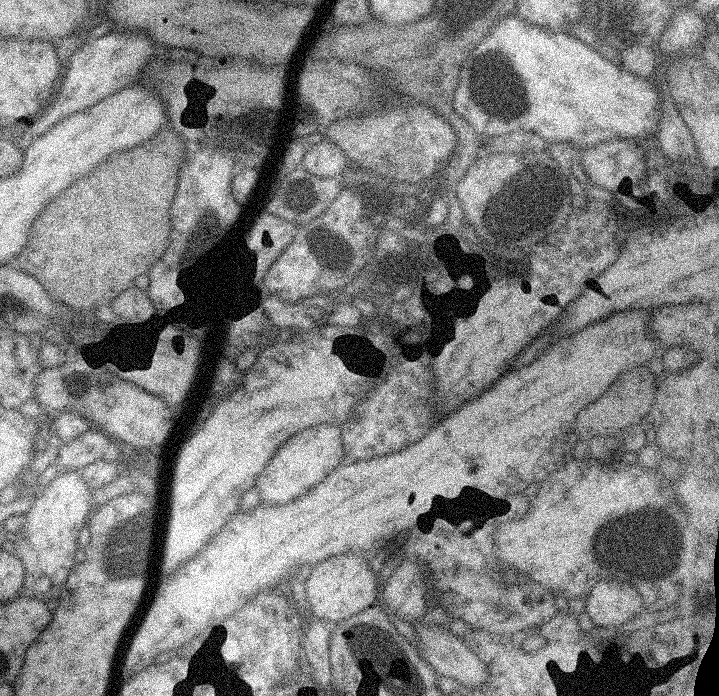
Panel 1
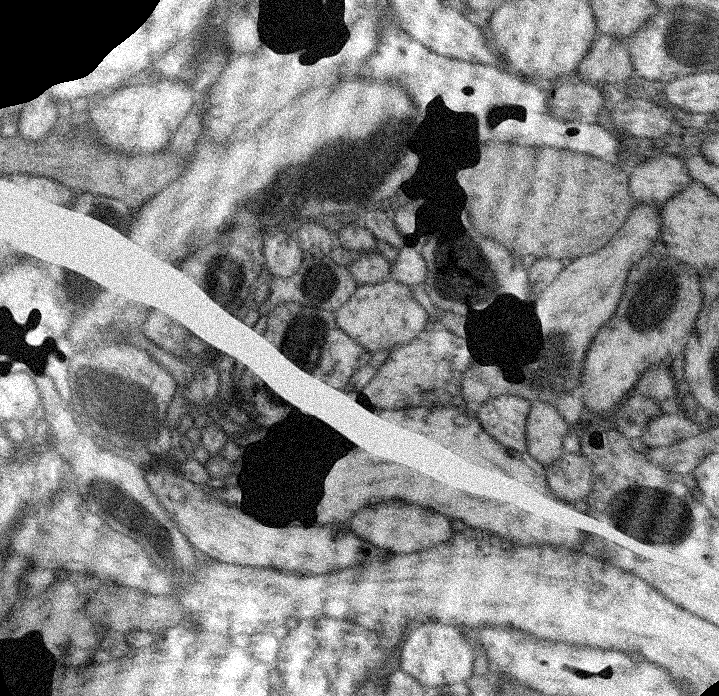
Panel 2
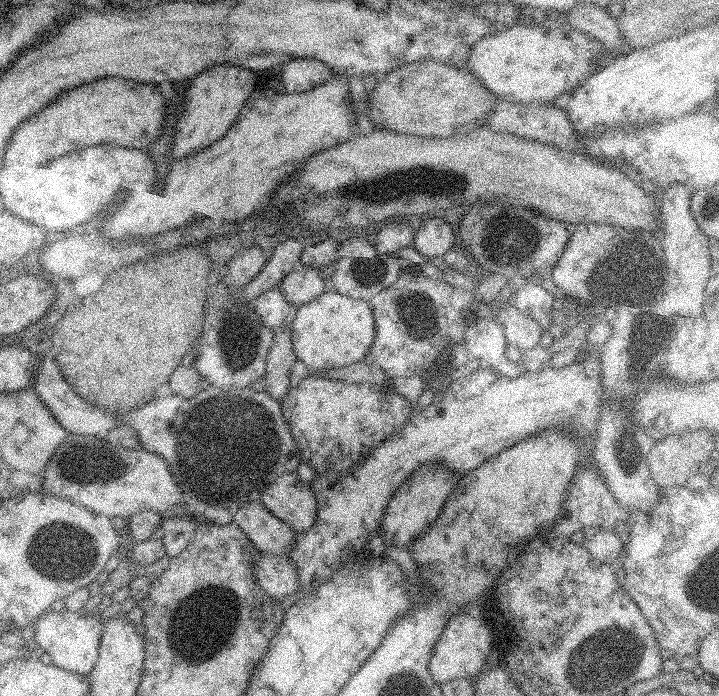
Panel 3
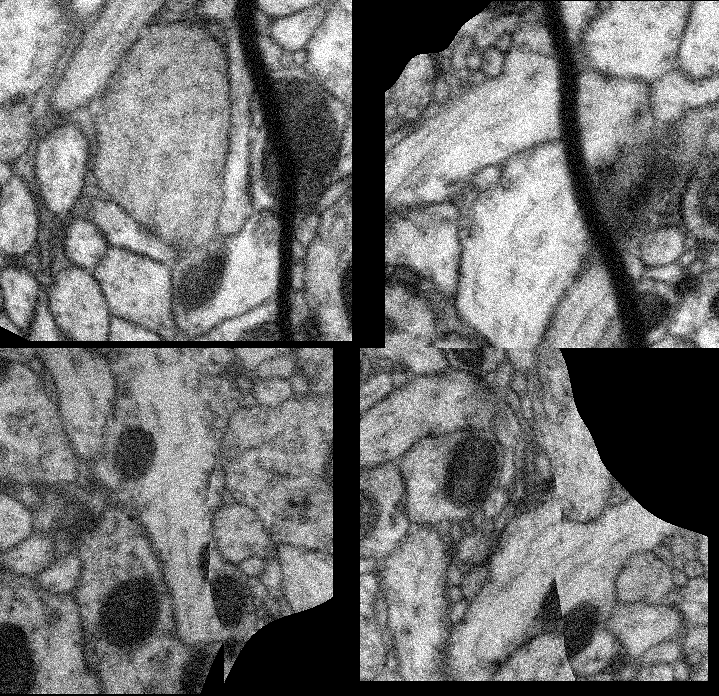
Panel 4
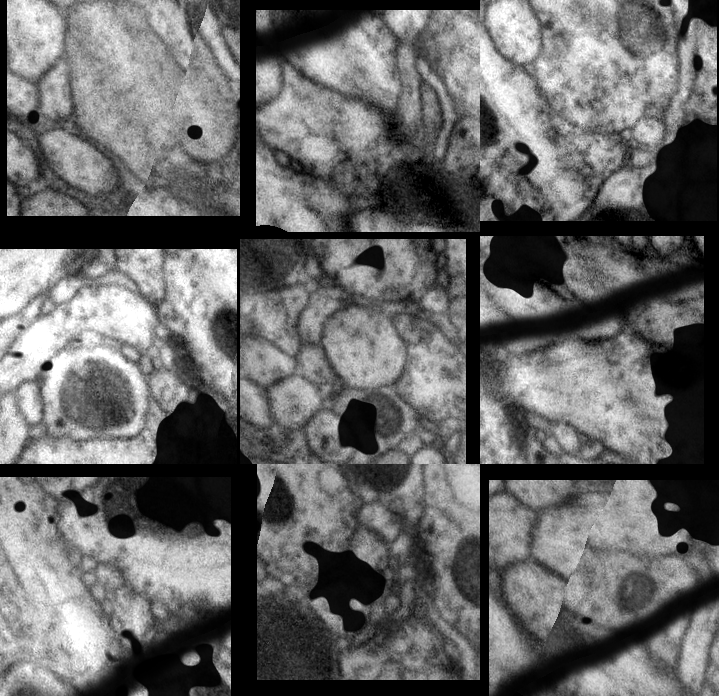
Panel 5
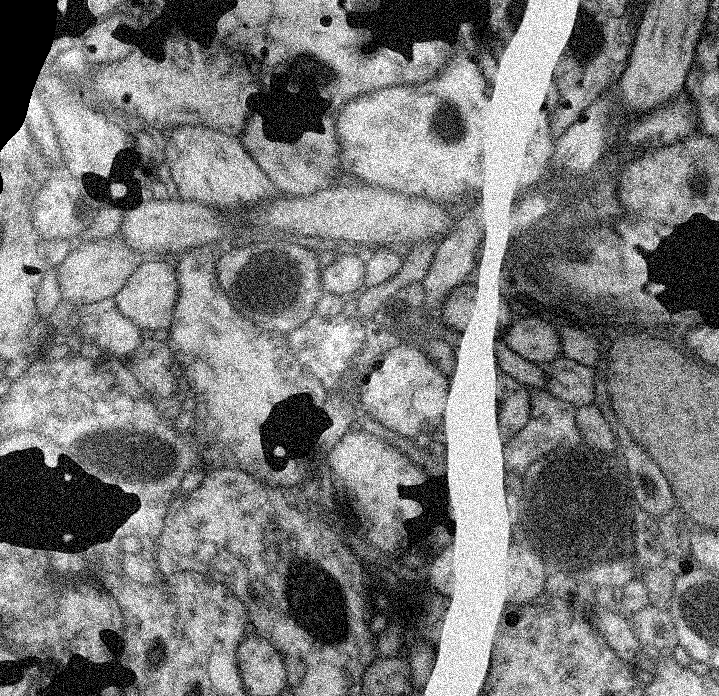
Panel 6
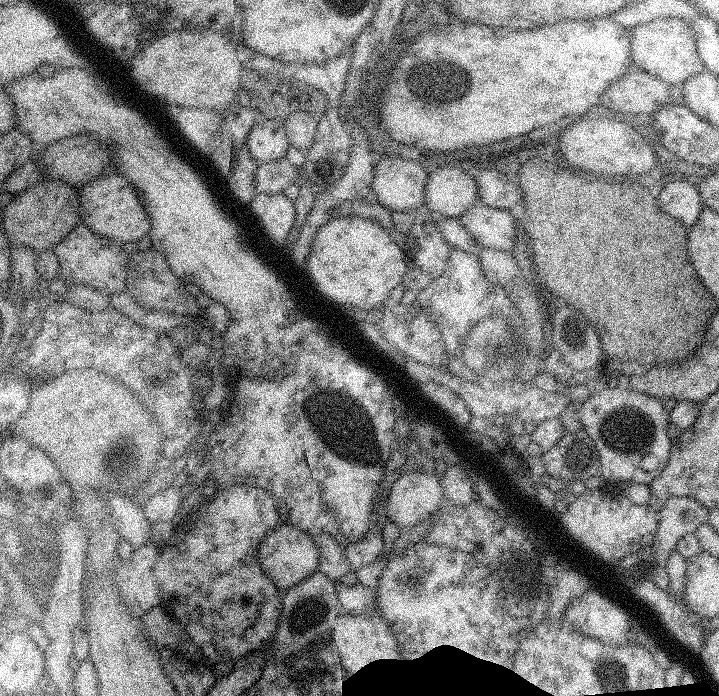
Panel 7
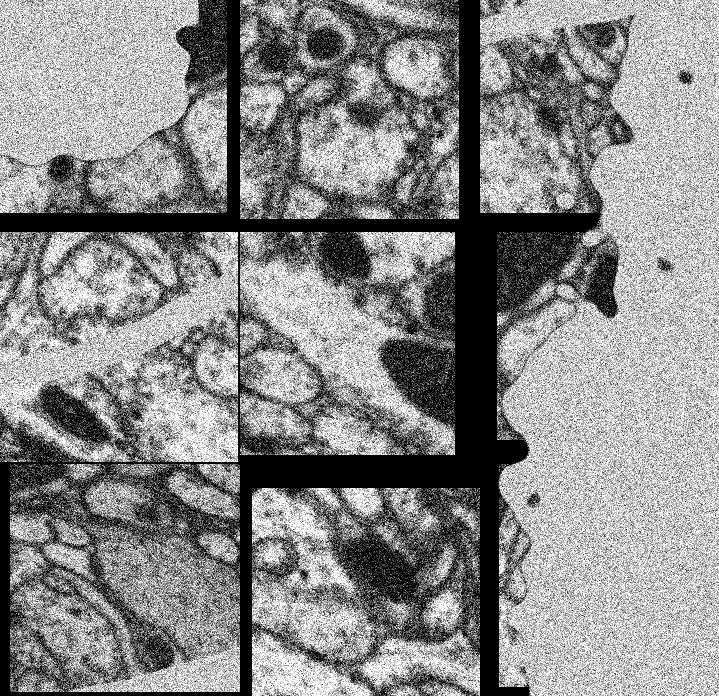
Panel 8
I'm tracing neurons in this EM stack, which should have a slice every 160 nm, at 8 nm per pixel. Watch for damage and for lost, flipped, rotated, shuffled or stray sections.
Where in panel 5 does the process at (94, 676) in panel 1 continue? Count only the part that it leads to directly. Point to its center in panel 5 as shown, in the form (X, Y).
(232, 303)

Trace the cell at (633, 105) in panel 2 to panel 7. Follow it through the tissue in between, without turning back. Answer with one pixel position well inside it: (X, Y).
(604, 145)

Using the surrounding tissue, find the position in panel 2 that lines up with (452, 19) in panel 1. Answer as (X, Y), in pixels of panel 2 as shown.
(119, 154)

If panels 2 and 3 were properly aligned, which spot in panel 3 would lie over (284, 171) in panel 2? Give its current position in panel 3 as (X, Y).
(401, 178)

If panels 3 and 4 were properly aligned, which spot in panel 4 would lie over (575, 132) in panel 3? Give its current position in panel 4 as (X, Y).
(706, 66)

